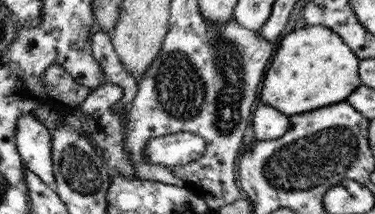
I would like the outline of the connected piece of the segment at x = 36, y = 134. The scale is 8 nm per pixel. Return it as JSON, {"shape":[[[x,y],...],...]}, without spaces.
{"shape":[[[33,113],[21,114],[16,130],[16,148],[24,166],[55,188],[55,166],[52,165],[53,136],[47,125]]]}

